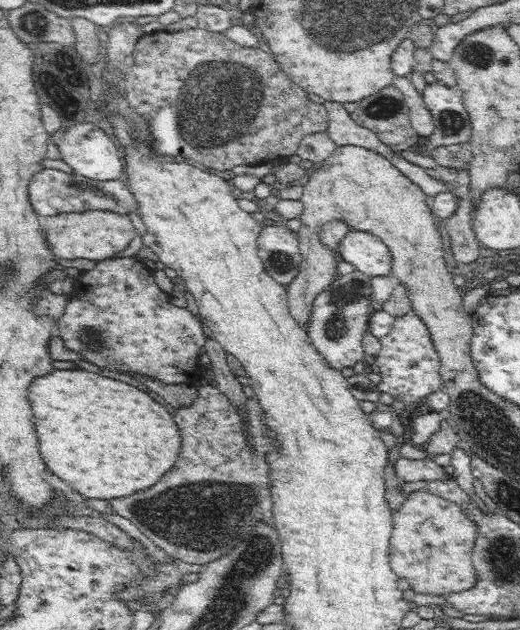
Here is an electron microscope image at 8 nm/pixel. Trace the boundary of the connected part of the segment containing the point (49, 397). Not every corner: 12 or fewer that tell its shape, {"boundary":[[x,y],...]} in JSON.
{"boundary":[[92,371],[28,391],[40,453],[90,499],[152,487],[180,429]]}

